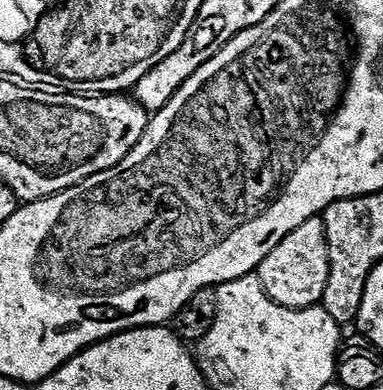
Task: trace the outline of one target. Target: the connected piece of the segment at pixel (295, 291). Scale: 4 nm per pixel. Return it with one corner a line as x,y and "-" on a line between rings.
320,216
298,226
261,262
258,275
266,294
287,308
314,308
323,301
326,282
330,278
330,250
326,242
326,226

